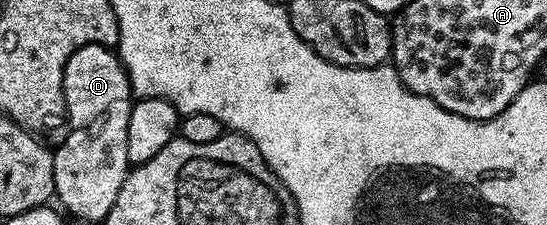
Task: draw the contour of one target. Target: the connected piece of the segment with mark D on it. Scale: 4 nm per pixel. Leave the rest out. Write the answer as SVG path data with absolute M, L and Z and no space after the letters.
M87 44L76 48L66 62L64 71L64 111L66 120L73 129L84 128L84 136L92 132L104 132L108 115L113 114L116 104L132 108L134 97L128 71L119 55L107 44Z

